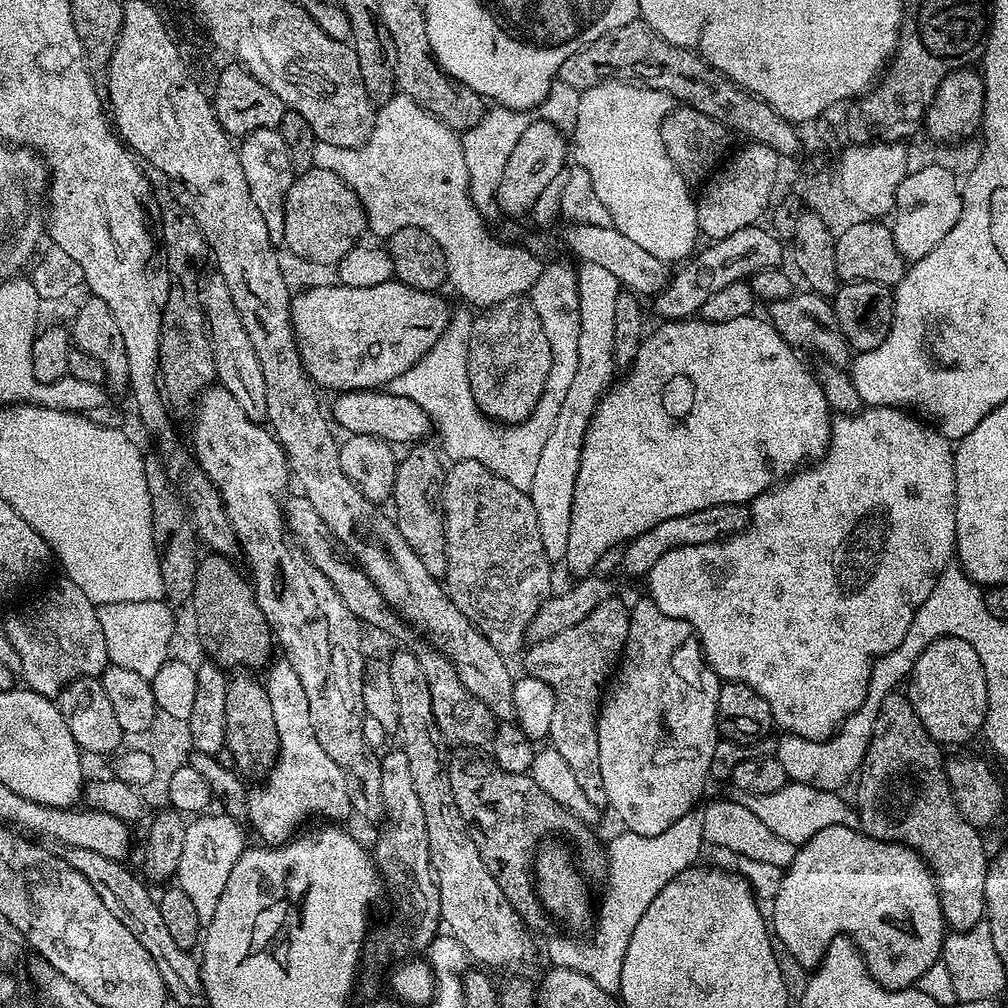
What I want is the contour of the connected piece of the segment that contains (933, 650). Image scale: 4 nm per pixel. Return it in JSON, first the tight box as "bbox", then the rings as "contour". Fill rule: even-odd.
{"bbox":[906,636,988,746],"contour":[[[939,636],[933,644],[926,646],[926,650],[918,654],[918,662],[914,662],[906,695],[926,734],[930,734],[937,744],[964,746],[967,740],[981,735],[988,709],[988,687],[982,662],[970,642],[953,636]]]}

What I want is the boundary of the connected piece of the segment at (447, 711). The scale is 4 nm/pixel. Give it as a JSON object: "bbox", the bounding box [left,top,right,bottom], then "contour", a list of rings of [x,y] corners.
{"bbox":[415,642,498,750],"contour":[[[427,642],[421,645],[421,648],[415,649],[415,654],[418,662],[422,662],[422,671],[426,674],[426,682],[434,706],[434,718],[442,730],[445,741],[464,750],[479,749],[476,748],[479,744],[487,745],[495,734],[498,723],[492,711],[462,684],[452,663],[437,648]]]}

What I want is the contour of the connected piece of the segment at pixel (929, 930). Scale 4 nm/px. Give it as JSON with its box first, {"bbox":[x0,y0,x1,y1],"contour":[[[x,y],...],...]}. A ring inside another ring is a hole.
{"bbox":[770,826,946,990],"contour":[[[826,826],[826,830],[818,830],[814,838],[799,845],[794,860],[783,869],[770,907],[770,928],[779,947],[784,947],[807,970],[815,969],[824,957],[830,938],[839,935],[848,936],[854,941],[868,967],[868,973],[890,990],[919,985],[920,979],[935,964],[937,967],[942,956],[946,925],[936,879],[928,864],[913,848],[875,840],[873,836],[866,836],[863,831],[854,828]]]}

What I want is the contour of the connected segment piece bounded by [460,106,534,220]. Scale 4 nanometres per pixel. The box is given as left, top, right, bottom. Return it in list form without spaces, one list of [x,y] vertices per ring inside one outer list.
[[[492,106],[485,111],[478,126],[466,130],[460,136],[462,158],[466,158],[466,174],[468,175],[468,193],[478,211],[487,220],[499,217],[497,202],[498,186],[502,182],[502,174],[506,170],[506,161],[514,151],[514,146],[521,140],[522,134],[532,125],[534,119],[531,111],[523,112],[513,108]]]

